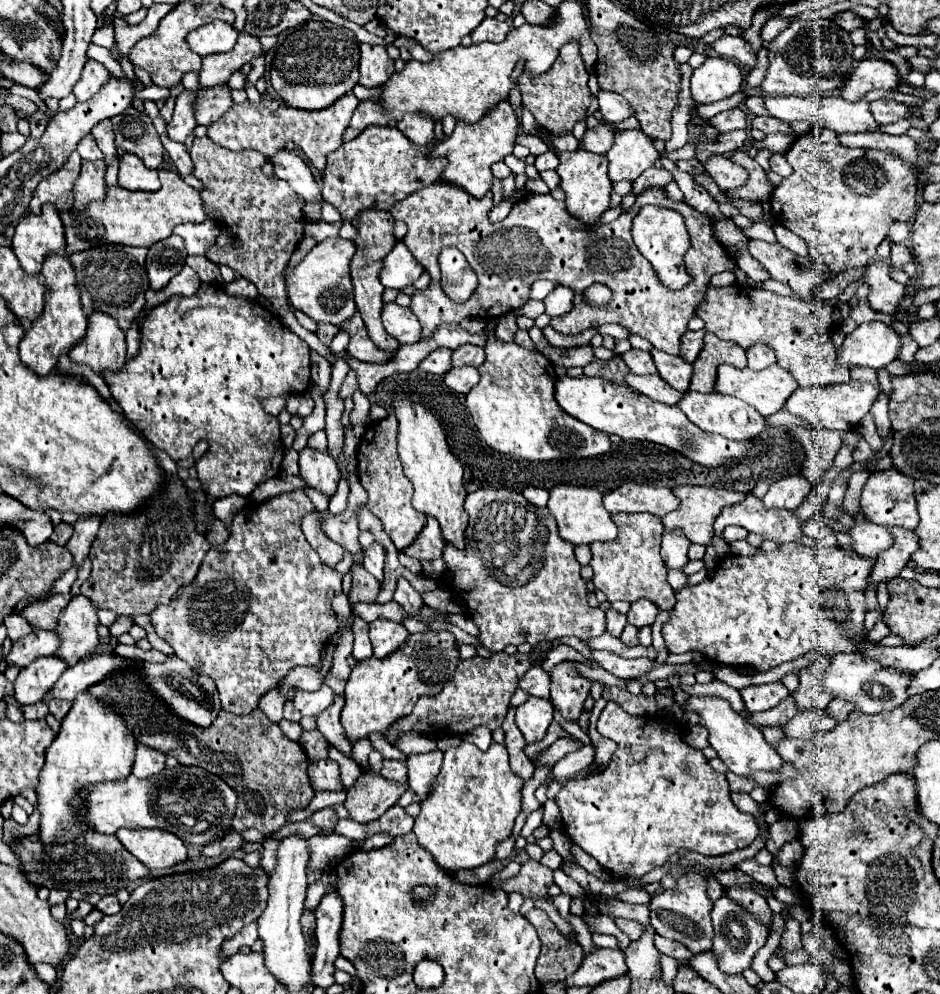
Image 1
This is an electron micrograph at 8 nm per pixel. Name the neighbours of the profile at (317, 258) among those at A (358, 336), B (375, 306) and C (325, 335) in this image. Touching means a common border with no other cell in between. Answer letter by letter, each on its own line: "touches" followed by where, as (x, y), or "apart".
A: touches (347, 318)
B: touches (351, 276)
C: touches (329, 323)

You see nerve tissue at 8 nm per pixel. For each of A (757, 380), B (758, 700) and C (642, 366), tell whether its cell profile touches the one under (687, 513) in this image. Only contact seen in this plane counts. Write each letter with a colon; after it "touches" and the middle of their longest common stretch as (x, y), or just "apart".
A: apart
B: apart
C: apart

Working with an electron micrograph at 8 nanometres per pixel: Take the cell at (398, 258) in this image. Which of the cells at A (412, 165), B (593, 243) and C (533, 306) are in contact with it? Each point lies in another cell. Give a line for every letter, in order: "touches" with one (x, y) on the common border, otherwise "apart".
A: apart
B: touches (413, 255)
C: apart

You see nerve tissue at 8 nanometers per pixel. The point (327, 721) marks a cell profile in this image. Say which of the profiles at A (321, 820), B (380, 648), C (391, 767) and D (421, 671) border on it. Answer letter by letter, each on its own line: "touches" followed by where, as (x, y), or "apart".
A: apart
B: apart
C: apart
D: touches (341, 722)

